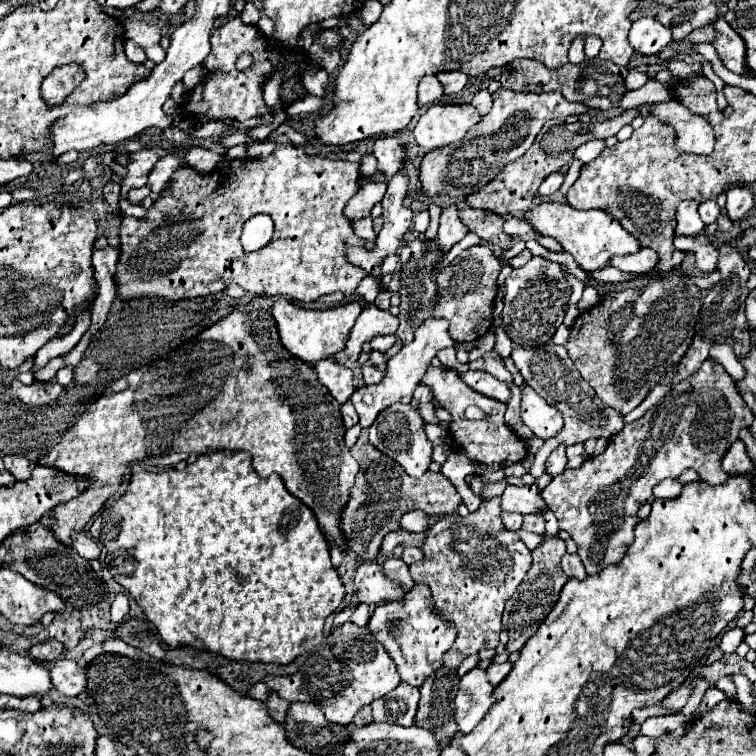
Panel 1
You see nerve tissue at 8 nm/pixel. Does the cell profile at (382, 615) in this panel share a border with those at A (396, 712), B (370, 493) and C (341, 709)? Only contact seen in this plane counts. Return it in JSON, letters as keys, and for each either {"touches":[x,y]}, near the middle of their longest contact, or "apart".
{"A":{"touches":[410,684]},"B":"apart","C":{"touches":[387,652]}}

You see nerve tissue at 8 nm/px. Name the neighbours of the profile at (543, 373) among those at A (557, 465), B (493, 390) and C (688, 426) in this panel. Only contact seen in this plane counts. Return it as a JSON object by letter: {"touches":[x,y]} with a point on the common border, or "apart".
{"A":{"touches":[550,454]},"B":"apart","C":{"touches":[618,432]}}

